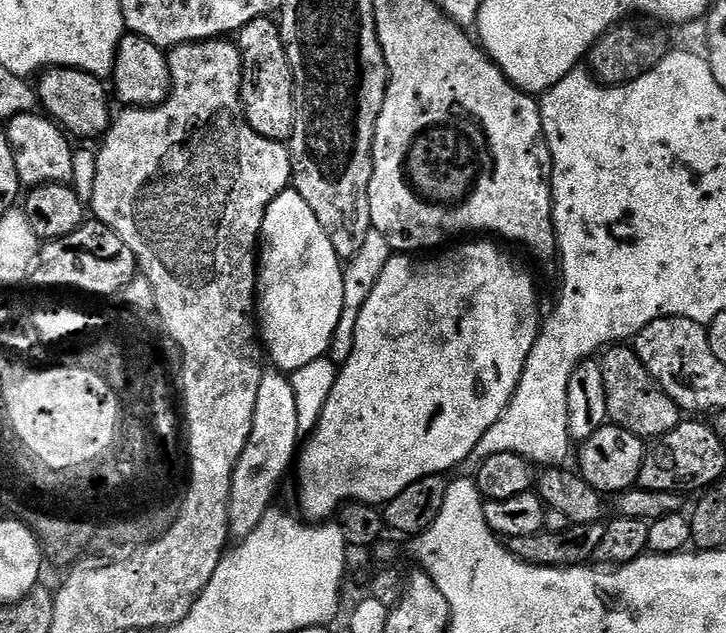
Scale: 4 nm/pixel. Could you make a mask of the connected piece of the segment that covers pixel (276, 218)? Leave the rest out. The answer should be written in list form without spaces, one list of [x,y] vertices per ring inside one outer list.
[[[295,190],[278,194],[266,210],[258,245],[258,271],[256,274],[256,318],[258,335],[267,359],[277,369],[291,374],[318,358],[328,356],[338,318],[342,318],[342,286],[345,269],[340,255],[334,250],[322,222],[314,218],[314,210],[306,206],[306,198]]]

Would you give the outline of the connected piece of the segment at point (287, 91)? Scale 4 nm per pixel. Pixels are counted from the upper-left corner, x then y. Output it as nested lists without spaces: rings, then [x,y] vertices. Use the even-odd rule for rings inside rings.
[[[259,16],[254,22],[246,22],[246,26],[238,33],[238,47],[242,58],[242,86],[240,87],[240,101],[244,107],[246,122],[262,138],[279,140],[281,142],[291,141],[294,130],[294,118],[296,107],[294,106],[294,78],[292,67],[286,46],[282,42],[280,25],[272,16]]]

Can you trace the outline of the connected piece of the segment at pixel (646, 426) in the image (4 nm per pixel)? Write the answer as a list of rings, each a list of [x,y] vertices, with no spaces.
[[[612,346],[600,360],[602,382],[606,382],[606,406],[611,423],[641,438],[664,436],[682,423],[682,409],[665,394],[638,358],[635,347]]]

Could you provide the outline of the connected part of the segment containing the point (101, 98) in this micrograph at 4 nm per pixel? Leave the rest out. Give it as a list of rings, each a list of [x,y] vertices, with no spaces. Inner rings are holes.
[[[49,68],[39,77],[38,104],[51,116],[69,137],[81,136],[84,140],[103,137],[108,131],[114,111],[108,105],[110,92],[104,89],[105,81],[101,77],[83,72],[77,68]],[[41,79],[41,80],[40,80]]]

